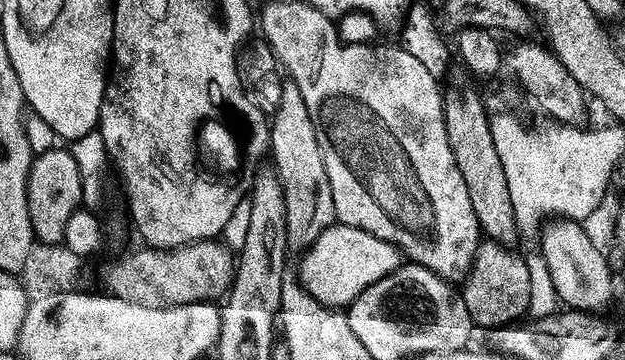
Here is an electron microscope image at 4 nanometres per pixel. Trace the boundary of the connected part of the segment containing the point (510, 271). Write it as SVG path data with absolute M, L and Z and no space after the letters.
M490 240L480 241L471 270L461 283L465 308L476 327L502 328L515 324L528 313L531 306L529 268L526 257L517 256L510 245Z

